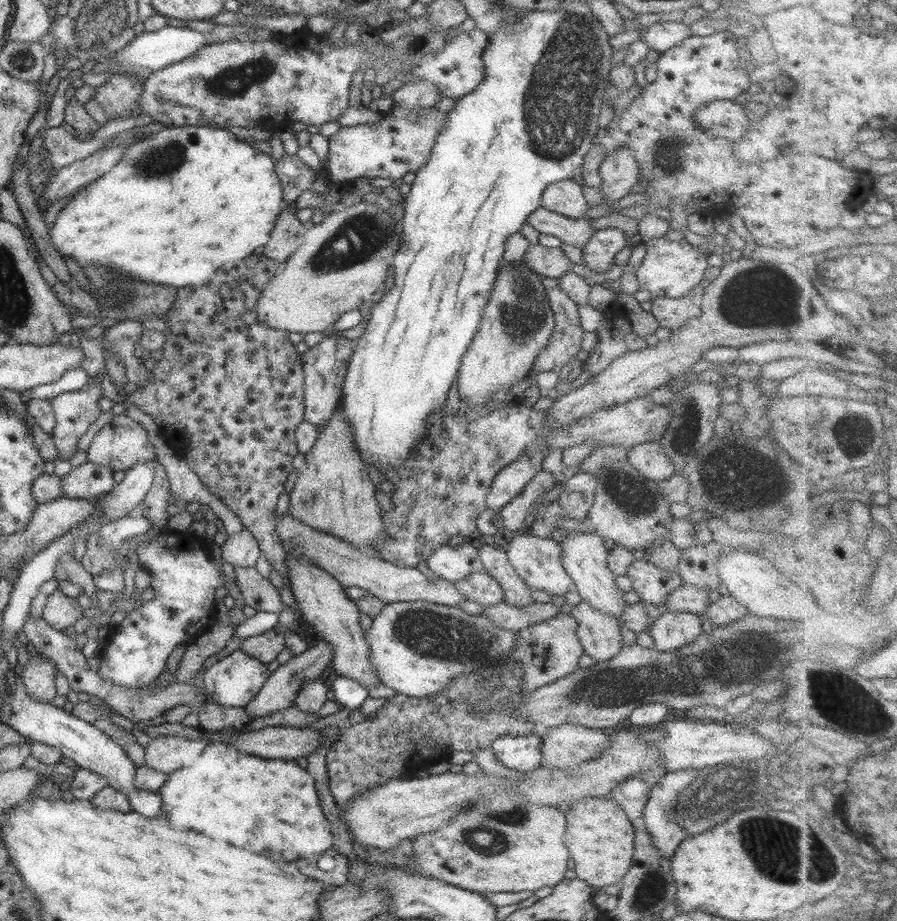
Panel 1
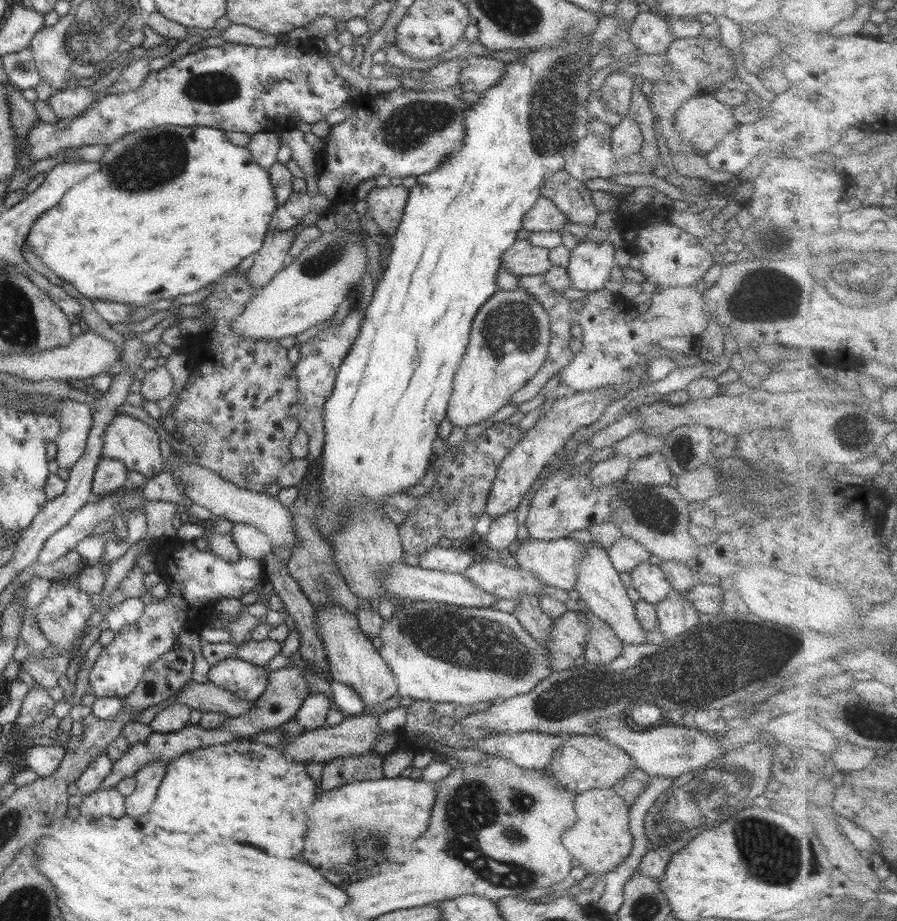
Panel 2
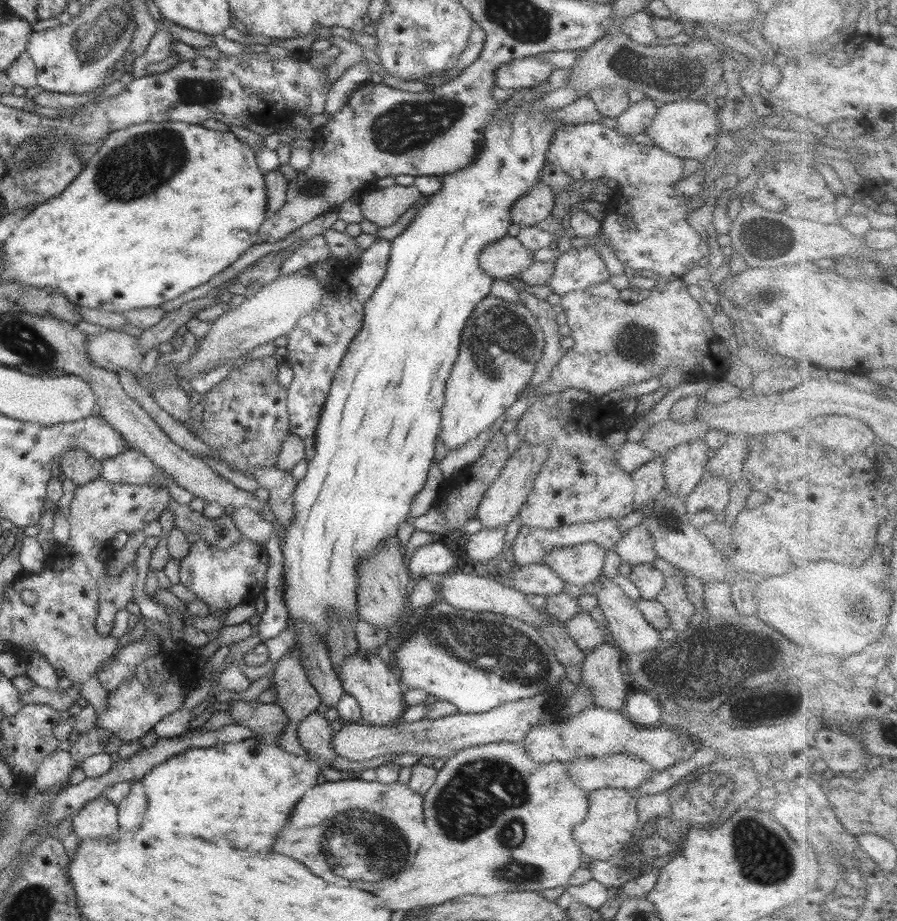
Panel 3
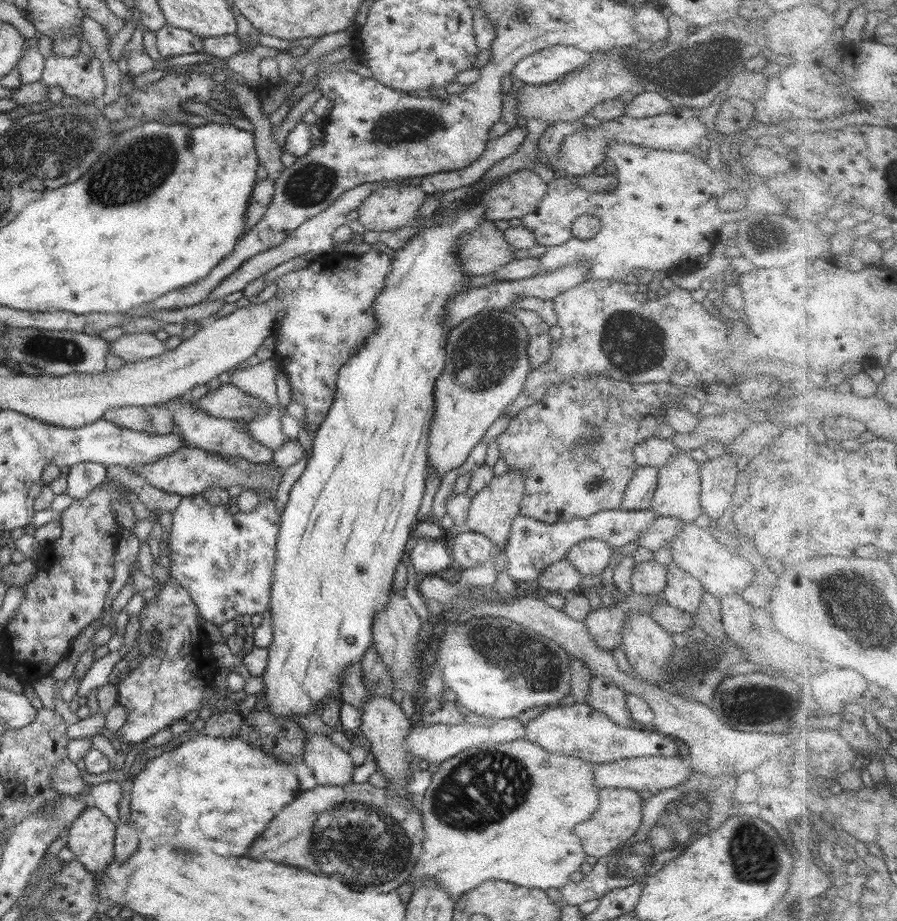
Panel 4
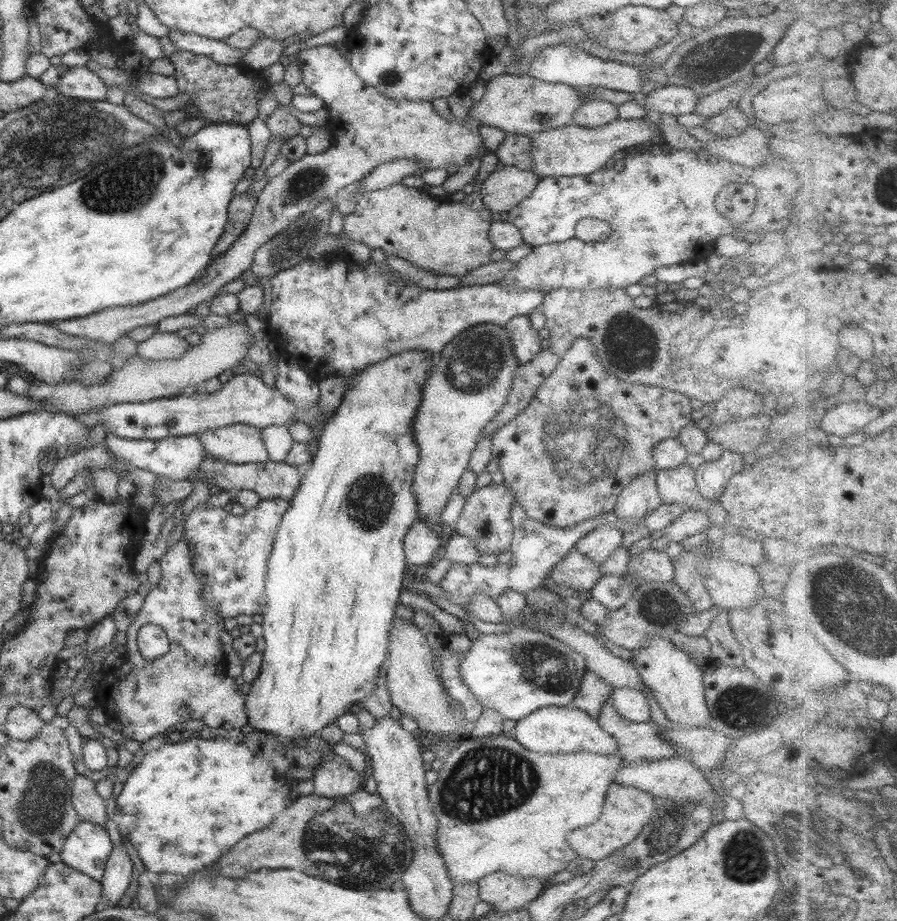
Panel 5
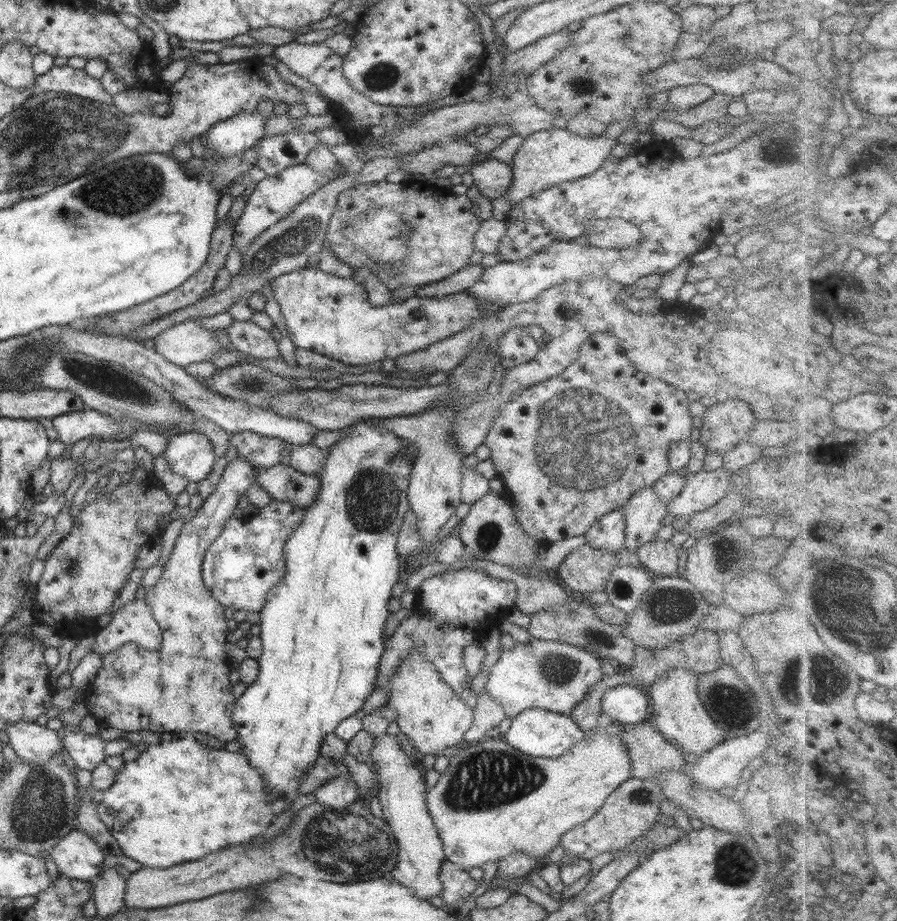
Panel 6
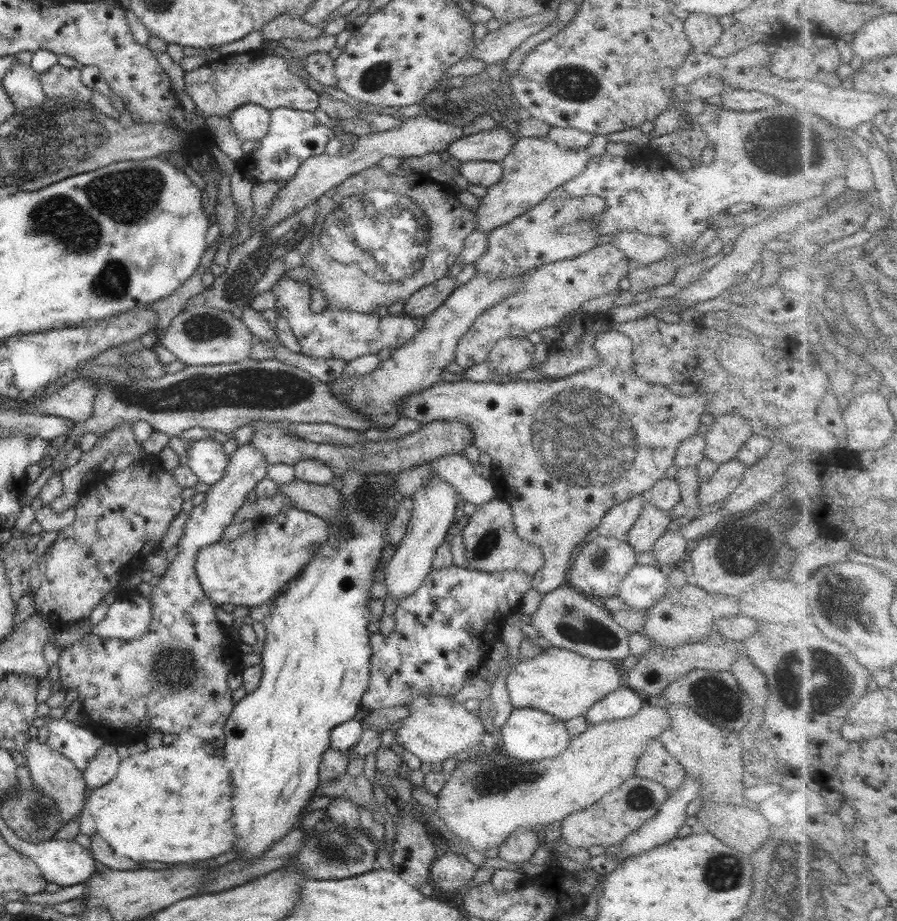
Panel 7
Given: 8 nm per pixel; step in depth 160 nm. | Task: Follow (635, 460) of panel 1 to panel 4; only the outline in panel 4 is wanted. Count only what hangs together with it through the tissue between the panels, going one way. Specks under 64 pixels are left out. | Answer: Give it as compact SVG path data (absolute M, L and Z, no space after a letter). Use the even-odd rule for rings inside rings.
M654 466L638 467L619 508L625 511L648 509L657 487L658 471Z

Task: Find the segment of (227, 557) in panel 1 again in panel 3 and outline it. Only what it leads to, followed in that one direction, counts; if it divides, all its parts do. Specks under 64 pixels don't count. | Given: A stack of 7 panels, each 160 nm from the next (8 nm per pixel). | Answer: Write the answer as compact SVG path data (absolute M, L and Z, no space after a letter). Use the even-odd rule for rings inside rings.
M242 507L231 516L241 537L264 545L271 539L274 525L270 521L265 521L256 511Z

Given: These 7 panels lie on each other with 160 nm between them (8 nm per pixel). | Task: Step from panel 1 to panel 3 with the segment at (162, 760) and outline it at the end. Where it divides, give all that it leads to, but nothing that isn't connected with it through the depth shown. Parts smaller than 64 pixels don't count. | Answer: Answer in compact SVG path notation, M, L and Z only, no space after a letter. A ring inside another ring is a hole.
M142 781L131 784L130 792L117 804L118 822L125 831L140 828L148 808L147 792Z

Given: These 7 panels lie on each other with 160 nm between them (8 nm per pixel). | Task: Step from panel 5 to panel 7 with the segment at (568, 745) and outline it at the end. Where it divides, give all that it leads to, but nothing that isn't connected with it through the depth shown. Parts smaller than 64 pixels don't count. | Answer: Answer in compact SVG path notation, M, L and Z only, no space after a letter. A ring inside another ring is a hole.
M532 708L513 709L509 719L502 726L502 752L510 758L522 762L536 762L554 758L568 748L571 736L568 734L565 721Z

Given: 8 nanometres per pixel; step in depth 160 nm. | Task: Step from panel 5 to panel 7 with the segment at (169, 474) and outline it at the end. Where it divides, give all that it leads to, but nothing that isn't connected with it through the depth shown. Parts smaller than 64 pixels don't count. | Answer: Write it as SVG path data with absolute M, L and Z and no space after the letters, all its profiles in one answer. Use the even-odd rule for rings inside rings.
M215 439L194 441L188 450L188 467L204 484L214 484L225 474L228 459Z

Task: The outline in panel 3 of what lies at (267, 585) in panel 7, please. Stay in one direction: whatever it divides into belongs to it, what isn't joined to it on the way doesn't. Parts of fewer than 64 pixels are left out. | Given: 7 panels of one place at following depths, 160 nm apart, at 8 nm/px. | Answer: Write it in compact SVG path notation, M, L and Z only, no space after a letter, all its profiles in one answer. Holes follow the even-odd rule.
M186 531L184 535L189 542L189 554L180 560L180 582L194 592L198 600L208 605L213 616L219 617L217 612L220 610L229 612L239 604L254 602L258 594L263 592L269 563L264 544L241 537L228 550L218 550L215 546L209 546L198 533Z

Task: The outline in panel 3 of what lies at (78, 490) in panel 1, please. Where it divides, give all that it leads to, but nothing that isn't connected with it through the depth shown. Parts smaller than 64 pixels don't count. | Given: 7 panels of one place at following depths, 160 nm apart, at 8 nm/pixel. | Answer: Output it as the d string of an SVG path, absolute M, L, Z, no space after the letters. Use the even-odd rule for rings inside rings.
M128 450L101 462L99 478L110 484L148 485L152 478L169 477L140 451Z

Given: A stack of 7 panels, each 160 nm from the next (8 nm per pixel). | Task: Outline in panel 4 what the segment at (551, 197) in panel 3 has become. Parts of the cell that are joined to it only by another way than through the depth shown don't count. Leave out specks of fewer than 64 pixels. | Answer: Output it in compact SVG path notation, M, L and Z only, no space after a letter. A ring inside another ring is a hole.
M525 169L498 180L488 192L480 193L479 201L485 206L487 220L512 220L534 212L546 193L548 183Z

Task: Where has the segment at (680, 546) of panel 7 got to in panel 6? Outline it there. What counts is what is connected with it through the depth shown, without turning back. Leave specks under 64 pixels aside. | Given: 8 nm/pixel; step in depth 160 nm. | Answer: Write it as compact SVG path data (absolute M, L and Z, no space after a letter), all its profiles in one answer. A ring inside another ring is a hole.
M652 540L639 546L635 553L644 567L653 576L676 576L678 568L678 547L670 540Z

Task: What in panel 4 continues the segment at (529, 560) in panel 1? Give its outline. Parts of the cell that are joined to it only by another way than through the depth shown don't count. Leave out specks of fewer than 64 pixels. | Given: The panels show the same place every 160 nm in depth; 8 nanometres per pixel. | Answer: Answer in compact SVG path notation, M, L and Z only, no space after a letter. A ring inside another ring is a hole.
M591 539L576 543L565 556L581 576L596 576L601 574L609 566L613 549L607 542L599 539Z

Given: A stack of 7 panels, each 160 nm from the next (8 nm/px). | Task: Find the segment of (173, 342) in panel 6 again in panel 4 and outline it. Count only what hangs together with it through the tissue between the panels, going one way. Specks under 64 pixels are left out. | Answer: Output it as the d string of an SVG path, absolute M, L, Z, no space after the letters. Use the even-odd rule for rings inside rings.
M152 332L127 333L109 343L109 350L126 363L135 363L147 358L160 356L164 351L164 341L156 339Z

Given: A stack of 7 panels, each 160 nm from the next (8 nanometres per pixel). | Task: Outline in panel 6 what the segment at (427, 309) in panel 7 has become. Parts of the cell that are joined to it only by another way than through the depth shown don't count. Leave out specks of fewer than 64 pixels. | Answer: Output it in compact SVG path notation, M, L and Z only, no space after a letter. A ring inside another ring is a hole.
M481 264L468 265L444 280L417 287L415 295L417 297L441 297L457 292L466 292L476 284L477 280L480 280L485 269Z

